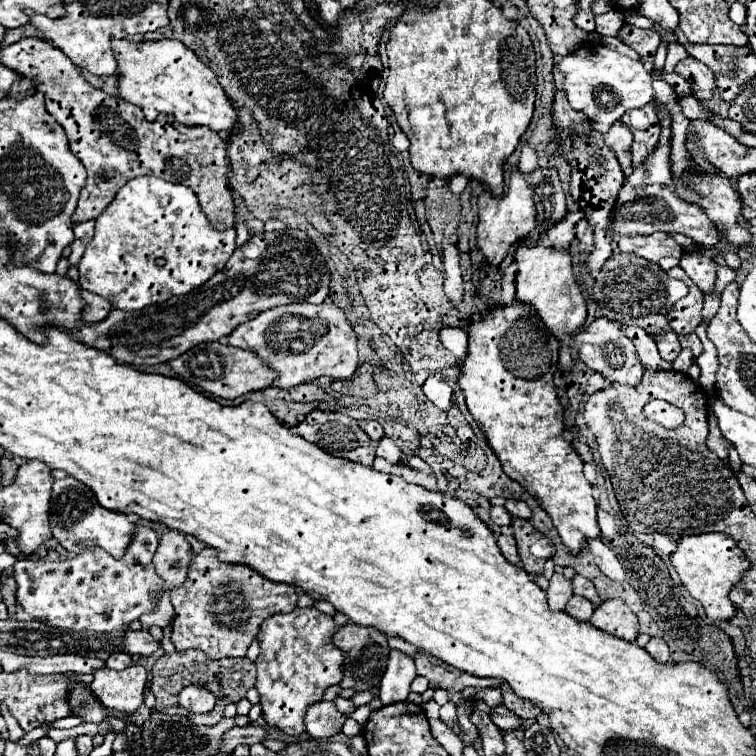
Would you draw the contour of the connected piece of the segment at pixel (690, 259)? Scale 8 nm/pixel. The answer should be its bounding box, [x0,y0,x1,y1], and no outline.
[680,252,716,294]

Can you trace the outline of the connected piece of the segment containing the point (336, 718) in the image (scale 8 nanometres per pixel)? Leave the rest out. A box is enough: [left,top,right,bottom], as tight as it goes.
[304,700,344,738]

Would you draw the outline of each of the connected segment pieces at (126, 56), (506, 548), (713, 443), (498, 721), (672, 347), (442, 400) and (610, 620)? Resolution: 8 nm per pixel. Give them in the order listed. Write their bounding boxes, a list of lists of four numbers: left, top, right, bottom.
[[110,40,236,132],[498,534,520,564],[706,416,730,464],[490,704,520,730],[656,332,682,362],[422,372,452,410],[590,600,638,642]]

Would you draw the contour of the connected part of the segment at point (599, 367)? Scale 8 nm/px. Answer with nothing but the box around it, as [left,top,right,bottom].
[574,318,644,386]

